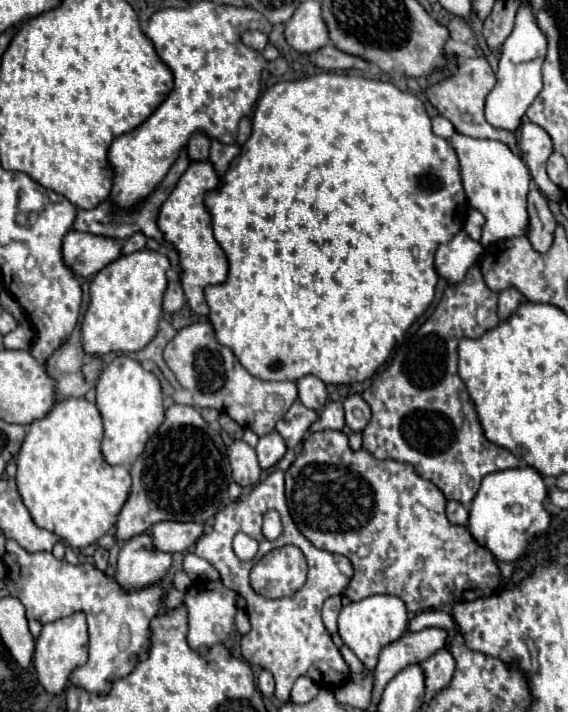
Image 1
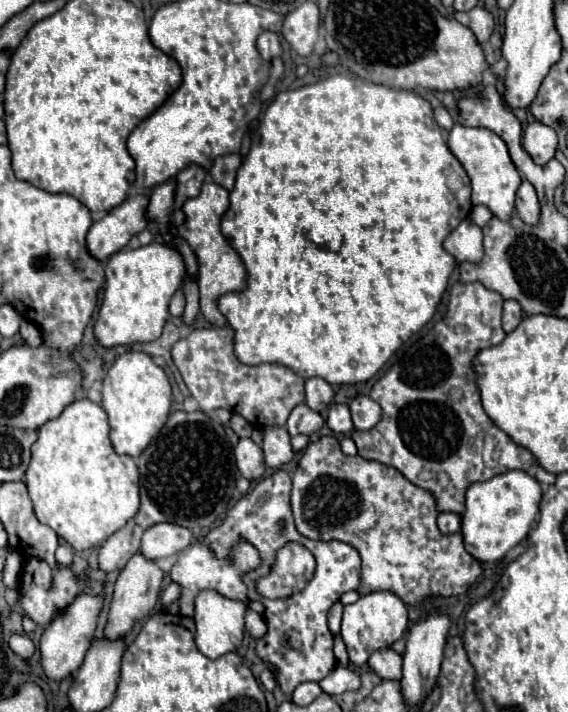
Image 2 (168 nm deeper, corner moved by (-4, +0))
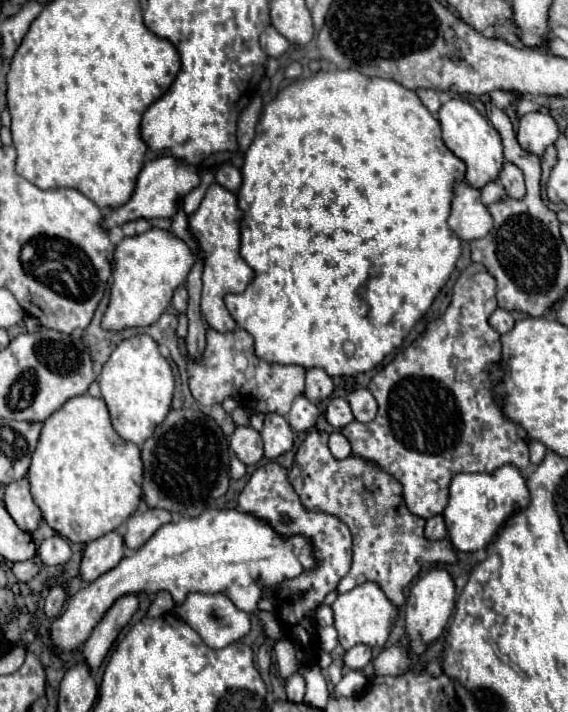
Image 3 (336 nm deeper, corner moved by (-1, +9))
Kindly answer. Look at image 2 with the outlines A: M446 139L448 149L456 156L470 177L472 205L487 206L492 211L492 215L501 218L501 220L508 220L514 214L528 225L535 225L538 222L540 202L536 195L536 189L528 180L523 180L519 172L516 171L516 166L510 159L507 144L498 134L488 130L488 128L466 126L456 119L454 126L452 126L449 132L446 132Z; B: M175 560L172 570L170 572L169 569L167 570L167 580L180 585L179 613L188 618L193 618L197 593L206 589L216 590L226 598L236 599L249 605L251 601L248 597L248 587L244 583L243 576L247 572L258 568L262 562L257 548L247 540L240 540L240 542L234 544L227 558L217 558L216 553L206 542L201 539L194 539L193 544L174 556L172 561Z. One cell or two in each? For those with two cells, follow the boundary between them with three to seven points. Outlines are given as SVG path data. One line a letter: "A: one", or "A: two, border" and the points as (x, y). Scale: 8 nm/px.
A: two, border (522, 179), (515, 191), (514, 213)
B: one

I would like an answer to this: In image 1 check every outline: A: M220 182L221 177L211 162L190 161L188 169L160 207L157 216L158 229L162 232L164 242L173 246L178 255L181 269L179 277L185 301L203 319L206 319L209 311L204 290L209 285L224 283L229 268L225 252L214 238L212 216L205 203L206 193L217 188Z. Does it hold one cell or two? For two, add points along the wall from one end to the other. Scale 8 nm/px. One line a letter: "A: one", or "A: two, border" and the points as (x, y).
A: one

